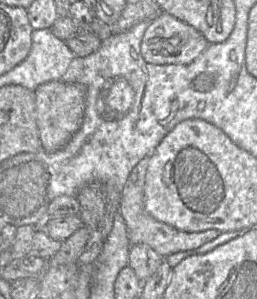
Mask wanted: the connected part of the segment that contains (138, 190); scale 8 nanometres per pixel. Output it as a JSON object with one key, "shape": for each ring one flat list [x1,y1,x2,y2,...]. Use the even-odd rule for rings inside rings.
{"shape":[[145,156,132,169,122,191,119,205,119,213,124,218,127,236,130,245,139,243,147,244,159,255,166,258,169,255,179,252,196,249,203,244,215,239,221,232,216,229,208,229,201,232,185,232,178,230,164,222,150,216,144,208,144,183,149,156]]}

